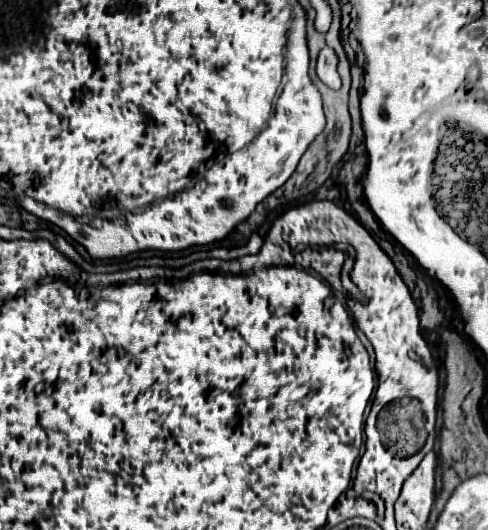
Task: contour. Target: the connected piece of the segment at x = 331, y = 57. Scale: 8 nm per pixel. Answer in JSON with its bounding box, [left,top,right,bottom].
[317,48,341,90]

